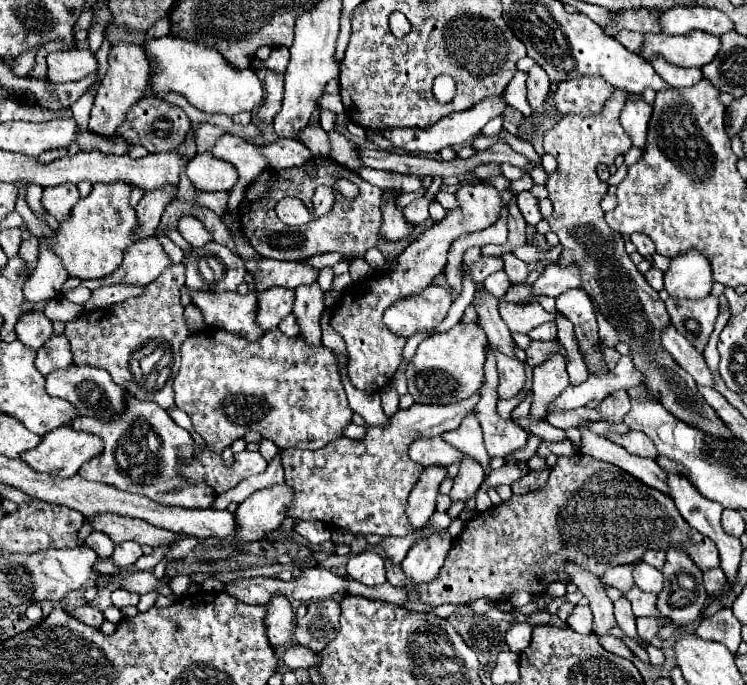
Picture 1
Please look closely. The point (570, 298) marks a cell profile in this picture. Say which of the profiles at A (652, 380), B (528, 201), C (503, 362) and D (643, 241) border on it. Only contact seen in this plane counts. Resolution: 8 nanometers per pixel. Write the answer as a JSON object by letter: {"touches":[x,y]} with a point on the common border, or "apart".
{"A":{"touches":[586,291]},"B":"apart","C":"apart","D":"apart"}

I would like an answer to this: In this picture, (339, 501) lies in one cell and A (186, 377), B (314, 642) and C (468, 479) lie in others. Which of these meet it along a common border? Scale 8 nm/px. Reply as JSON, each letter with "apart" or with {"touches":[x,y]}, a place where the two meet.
{"A":{"touches":[311,449]},"B":"apart","C":"apart"}

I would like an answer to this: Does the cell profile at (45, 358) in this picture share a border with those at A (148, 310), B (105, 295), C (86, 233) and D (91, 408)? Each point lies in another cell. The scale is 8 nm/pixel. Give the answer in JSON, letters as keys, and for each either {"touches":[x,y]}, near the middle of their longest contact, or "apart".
{"A":{"touches":[69,346]},"B":"apart","C":"apart","D":{"touches":[58,370]}}

